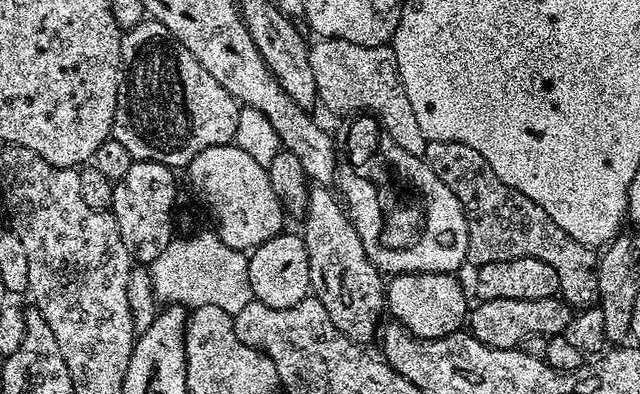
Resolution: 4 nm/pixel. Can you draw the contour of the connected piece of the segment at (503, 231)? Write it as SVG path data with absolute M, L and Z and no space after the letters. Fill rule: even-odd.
M429 141L425 144L424 161L428 167L455 193L459 205L465 210L465 220L469 226L469 248L466 260L474 268L491 265L495 261L515 261L516 259L538 259L551 265L559 277L559 295L570 307L584 309L598 306L597 265L599 255L596 250L563 233L531 197L523 197L519 189L503 185L495 177L495 169L487 165L483 153L455 141Z

